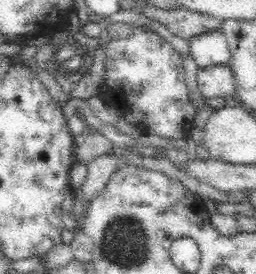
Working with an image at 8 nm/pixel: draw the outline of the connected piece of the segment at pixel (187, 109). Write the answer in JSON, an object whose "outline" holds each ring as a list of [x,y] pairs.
{"outline":[[[132,27],[132,33],[125,38],[110,40],[105,50],[105,73],[107,78],[101,85],[100,96],[118,111],[128,123],[139,126],[147,133],[154,133],[164,139],[187,137],[194,127],[194,115],[197,110],[189,98],[188,85],[184,81],[184,65],[182,56],[170,42],[158,35],[154,30],[144,27]]]}

